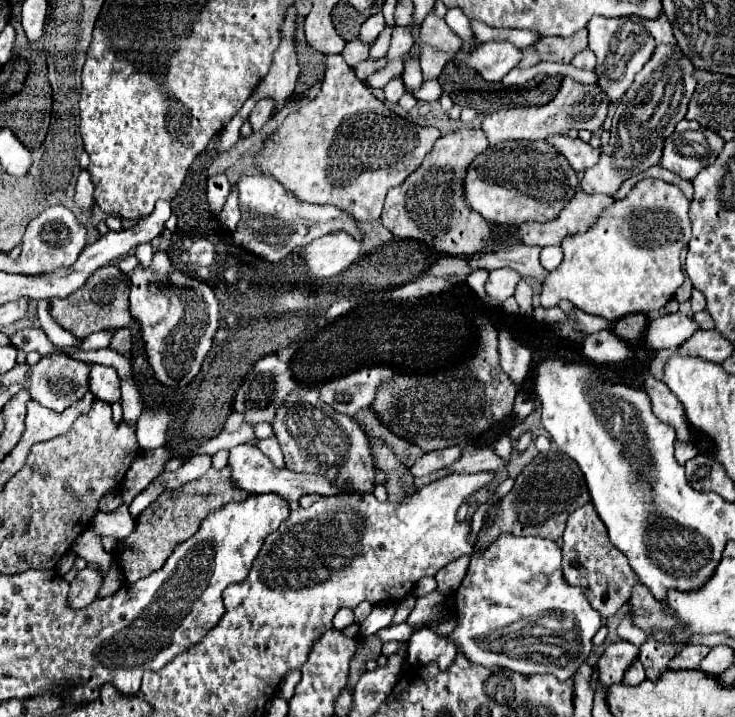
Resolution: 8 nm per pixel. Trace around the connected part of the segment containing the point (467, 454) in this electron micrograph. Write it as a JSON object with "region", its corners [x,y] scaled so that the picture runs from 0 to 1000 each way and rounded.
{"region":[[[635,619],[630,625],[627,642],[622,642],[622,647],[614,647],[614,653],[603,653],[600,658],[592,658],[589,664],[576,664],[576,667],[565,667],[562,678],[570,683],[578,675],[586,675],[589,669],[597,669],[603,664],[611,664],[616,658],[657,658],[657,656],[679,656],[687,653],[687,644],[671,630],[668,622],[644,622]]]}

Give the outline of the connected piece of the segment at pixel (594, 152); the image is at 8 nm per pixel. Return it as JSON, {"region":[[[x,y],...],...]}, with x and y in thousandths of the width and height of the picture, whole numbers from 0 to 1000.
{"region":[[[750,190],[750,192],[744,192],[744,198],[774,223],[774,229],[780,232],[782,240],[796,240],[799,234],[810,232],[818,218],[815,206],[804,206],[799,198],[793,198],[788,192],[777,195],[774,190]]]}

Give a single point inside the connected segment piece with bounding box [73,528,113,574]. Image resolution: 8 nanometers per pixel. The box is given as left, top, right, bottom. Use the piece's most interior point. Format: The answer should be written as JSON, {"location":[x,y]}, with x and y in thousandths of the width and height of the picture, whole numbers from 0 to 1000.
{"location":[120,760]}

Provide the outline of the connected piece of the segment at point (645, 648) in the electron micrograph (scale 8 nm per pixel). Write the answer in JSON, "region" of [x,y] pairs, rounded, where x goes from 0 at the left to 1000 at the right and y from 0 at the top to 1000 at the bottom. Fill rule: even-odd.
{"region":[[[880,893],[869,904],[869,921],[878,932],[883,948],[894,948],[897,940],[907,932],[910,921],[918,915],[921,904],[905,904],[905,898],[894,898],[894,893]]]}

